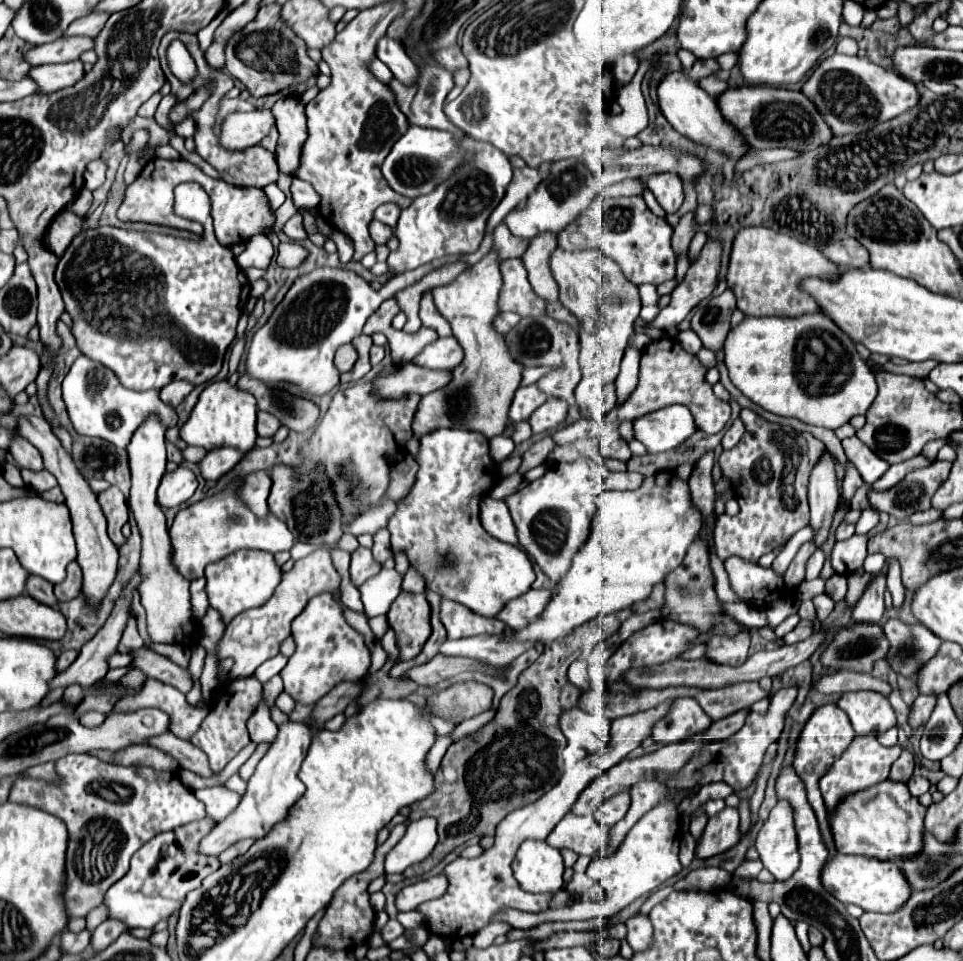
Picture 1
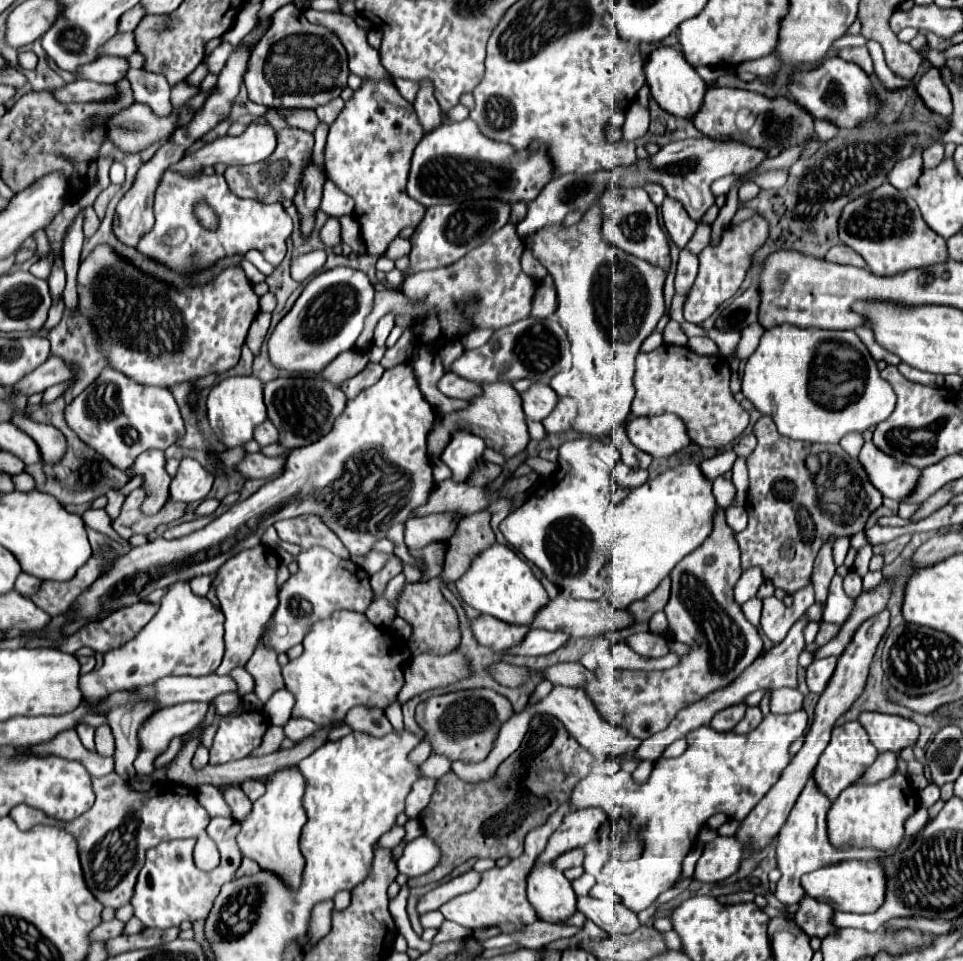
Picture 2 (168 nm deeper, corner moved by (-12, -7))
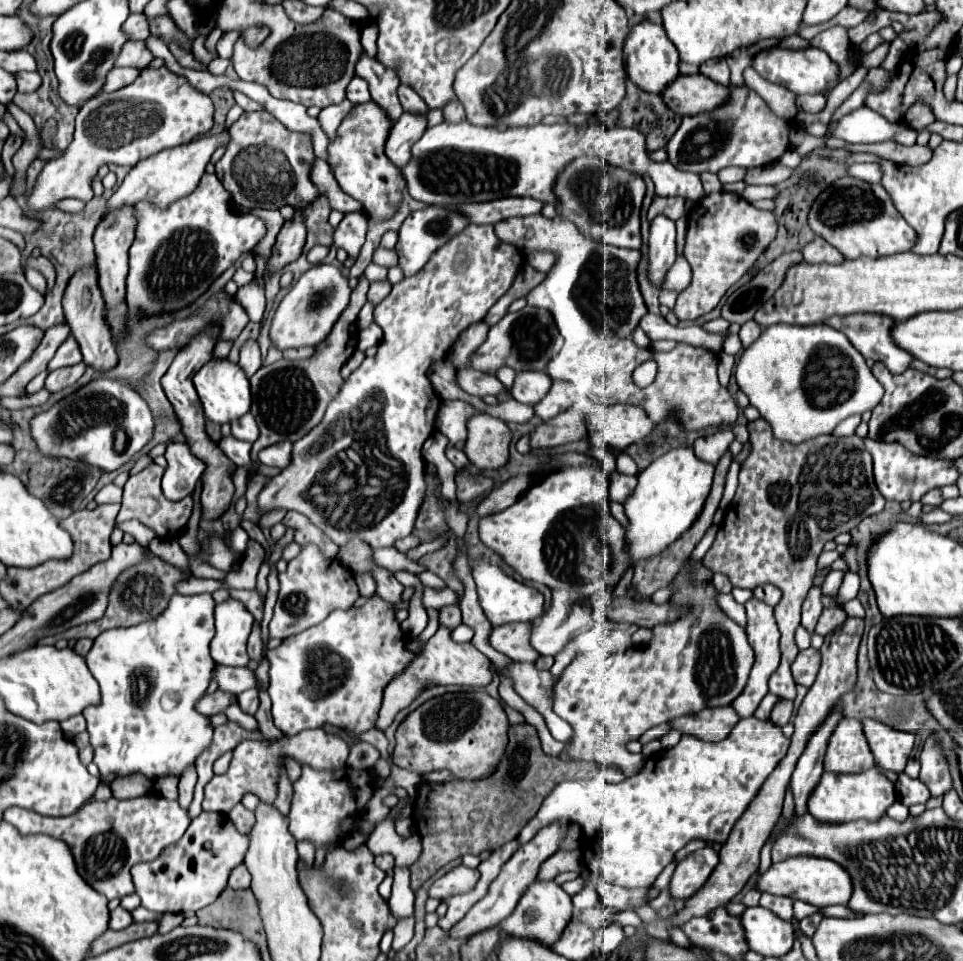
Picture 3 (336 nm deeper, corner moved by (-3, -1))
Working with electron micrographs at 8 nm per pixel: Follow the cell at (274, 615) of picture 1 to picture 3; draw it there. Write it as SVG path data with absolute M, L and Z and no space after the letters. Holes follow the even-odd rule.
M302 544L300 554L288 562L288 570L278 574L280 592L270 622L272 638L288 638L318 622L322 622L336 608L350 608L360 598L354 574L336 558L326 558L314 544ZM288 608L288 610L286 610Z

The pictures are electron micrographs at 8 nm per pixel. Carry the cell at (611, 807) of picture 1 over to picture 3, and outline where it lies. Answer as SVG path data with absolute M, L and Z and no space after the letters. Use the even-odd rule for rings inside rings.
M686 560L680 572L674 576L674 594L670 602L676 606L694 604L694 612L690 610L690 614L686 614L686 618L678 618L678 622L664 622L654 626L654 640L646 648L632 648L624 654L604 654L598 658L578 654L562 672L554 690L554 712L572 724L574 736L568 750L560 758L592 760L602 766L618 766L626 776L634 776L642 770L645 758L642 753L630 753L626 749L628 740L638 740L648 728L700 712L702 708L728 706L738 694L742 694L754 664L754 650L748 644L744 628L728 618L718 606L718 590L714 584L696 582L692 578L692 566L694 560Z

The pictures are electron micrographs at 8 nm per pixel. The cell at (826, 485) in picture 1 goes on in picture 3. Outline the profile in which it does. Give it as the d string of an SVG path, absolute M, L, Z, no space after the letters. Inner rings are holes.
M812 586L812 588L808 590L808 596L806 596L804 604L802 604L802 626L808 628L808 632L814 630L814 626L816 626L816 622L818 622L818 616L820 616L820 612L822 612L822 602L820 602L820 598L822 598L820 586Z

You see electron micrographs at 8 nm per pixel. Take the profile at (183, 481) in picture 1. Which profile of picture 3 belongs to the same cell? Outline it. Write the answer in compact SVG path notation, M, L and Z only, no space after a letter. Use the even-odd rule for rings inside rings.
M170 442L164 454L168 466L162 478L162 492L168 500L190 496L204 472L204 462L190 454L186 442Z

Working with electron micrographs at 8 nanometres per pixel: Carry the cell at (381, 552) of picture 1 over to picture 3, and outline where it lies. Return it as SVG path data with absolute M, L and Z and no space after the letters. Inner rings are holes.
M366 572L366 574L356 576L356 584L358 584L362 596L374 596L376 594L376 582L374 582L374 576L372 574Z

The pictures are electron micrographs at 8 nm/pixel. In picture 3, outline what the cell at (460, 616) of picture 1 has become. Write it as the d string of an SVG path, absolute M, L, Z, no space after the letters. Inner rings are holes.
M502 624L502 626L492 626L490 632L490 646L504 656L512 658L514 662L536 662L538 652L530 646L530 624Z

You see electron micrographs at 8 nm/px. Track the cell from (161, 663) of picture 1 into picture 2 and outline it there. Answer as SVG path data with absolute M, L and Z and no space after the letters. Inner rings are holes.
M227 692L223 696L217 696L213 704L217 706L217 714L219 716L231 716L241 708L241 698L235 692Z

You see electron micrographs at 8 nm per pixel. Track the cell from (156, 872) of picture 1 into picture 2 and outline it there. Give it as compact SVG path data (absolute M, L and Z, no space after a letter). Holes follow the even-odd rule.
M211 818L205 832L209 838L215 838L215 844L221 852L221 862L211 872L201 872L193 862L193 846L197 842L195 838L171 840L171 842L163 842L159 846L151 848L147 852L147 862L145 862L143 870L139 872L135 896L131 900L131 904L135 908L135 916L147 928L159 928L159 930L179 926L183 920L195 922L199 918L207 918L221 886L235 878L235 872L241 864L243 856L235 842L239 830L241 830L241 824L233 818Z

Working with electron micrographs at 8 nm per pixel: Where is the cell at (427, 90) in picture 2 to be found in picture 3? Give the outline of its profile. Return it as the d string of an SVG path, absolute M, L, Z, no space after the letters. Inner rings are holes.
M402 112L398 122L392 126L388 142L386 142L386 156L402 168L410 160L410 146L424 134L428 128L426 114Z

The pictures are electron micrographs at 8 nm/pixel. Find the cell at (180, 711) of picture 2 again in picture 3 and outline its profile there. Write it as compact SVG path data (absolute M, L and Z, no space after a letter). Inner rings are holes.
M216 690L214 694L208 694L208 696L202 696L198 702L196 702L196 710L204 716L212 716L212 714L218 714L222 712L232 700L236 700L234 694L228 694L228 692L220 692Z

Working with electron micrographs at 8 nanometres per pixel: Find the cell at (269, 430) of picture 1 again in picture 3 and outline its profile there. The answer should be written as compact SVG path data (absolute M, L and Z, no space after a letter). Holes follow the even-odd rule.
M244 414L242 418L236 418L234 422L230 422L232 426L232 436L238 440L246 440L246 442L254 442L260 434L258 424L254 420L252 414Z

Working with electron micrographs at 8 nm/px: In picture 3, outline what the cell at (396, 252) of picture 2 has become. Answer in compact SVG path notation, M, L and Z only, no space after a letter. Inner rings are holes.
M378 246L376 252L374 252L374 262L380 264L380 266L390 268L390 266L398 264L398 254L396 254L396 250L388 250L388 248Z

